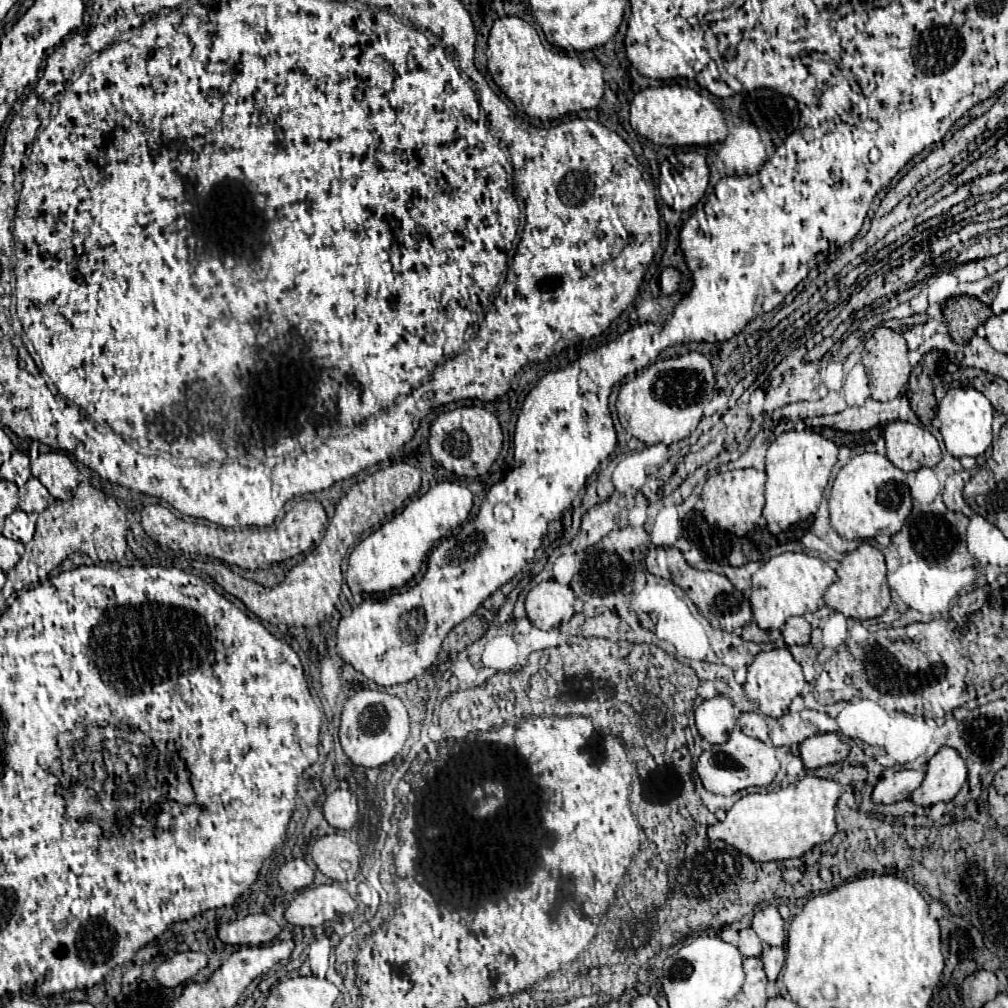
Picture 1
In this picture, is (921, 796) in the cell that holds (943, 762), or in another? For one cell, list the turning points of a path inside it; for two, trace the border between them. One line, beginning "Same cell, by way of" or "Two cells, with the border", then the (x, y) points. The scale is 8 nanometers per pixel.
Same cell, by way of (933, 782)

